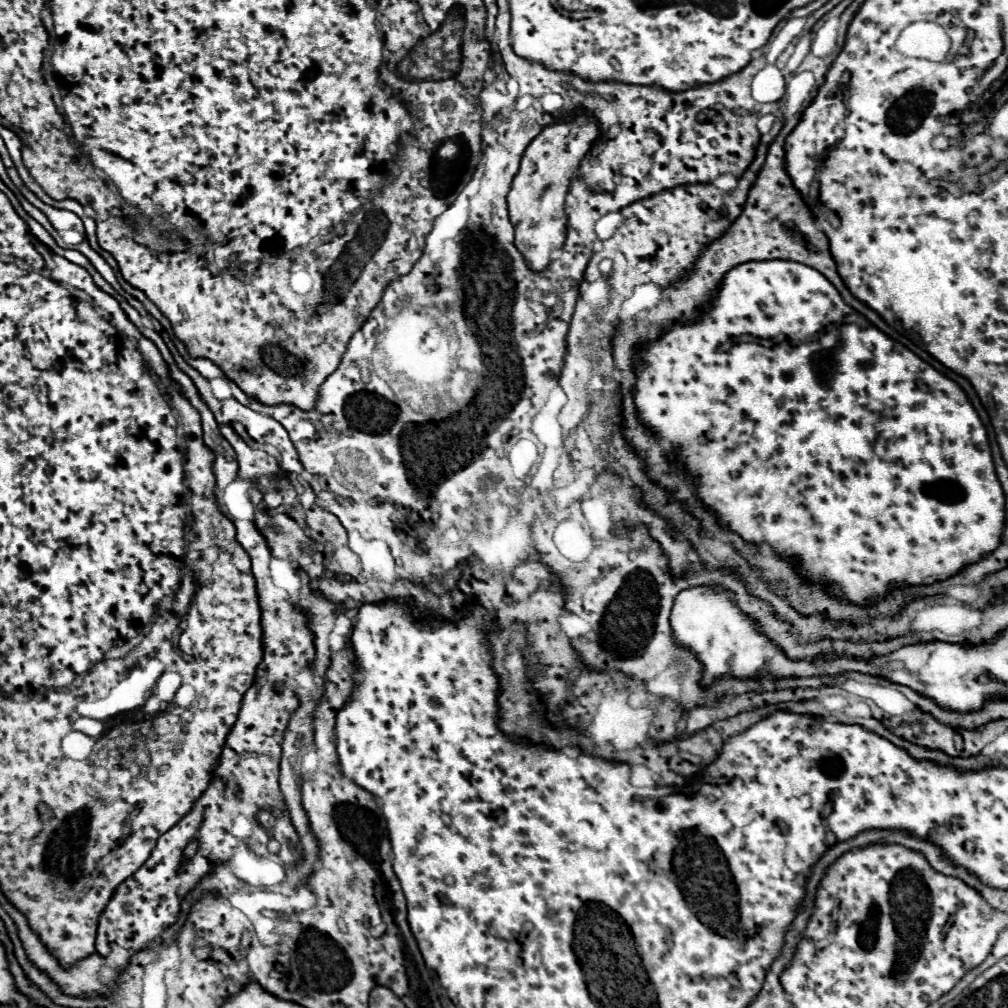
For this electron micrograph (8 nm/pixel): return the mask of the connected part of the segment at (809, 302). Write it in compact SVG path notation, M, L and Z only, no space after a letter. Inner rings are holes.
M764 260L744 262L728 276L708 306L700 322L674 324L660 340L638 348L640 362L636 366L636 408L640 420L648 424L658 438L666 438L678 450L678 460L694 476L698 496L706 506L718 512L720 522L726 522L730 530L738 532L744 540L754 544L770 544L782 556L798 556L802 560L802 574L810 580L834 580L842 586L844 596L854 604L868 604L874 598L886 594L892 582L898 584L930 584L956 574L962 566L980 560L1000 544L1000 532L1004 530L1004 492L994 472L992 454L986 438L986 428L978 418L966 392L948 376L934 370L928 362L902 346L902 354L894 350L894 342L870 324L846 322L852 308L842 300L840 292L832 288L826 276L820 276L814 268L798 262ZM750 334L762 340L774 340L784 334L788 340L802 344L776 344L766 348L758 342L734 344L734 338Z

